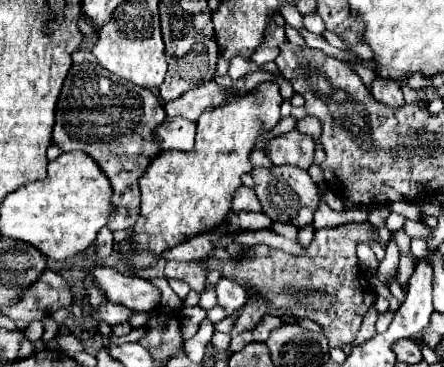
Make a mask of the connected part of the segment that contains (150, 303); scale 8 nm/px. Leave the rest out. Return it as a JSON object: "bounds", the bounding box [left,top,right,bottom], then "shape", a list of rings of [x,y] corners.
{"bounds":[94,267,162,311],"shape":[[[96,267],[94,279],[112,303],[126,305],[134,311],[156,311],[160,307],[162,293],[148,279],[122,275],[114,267]]]}

